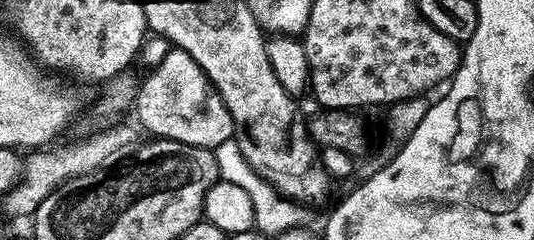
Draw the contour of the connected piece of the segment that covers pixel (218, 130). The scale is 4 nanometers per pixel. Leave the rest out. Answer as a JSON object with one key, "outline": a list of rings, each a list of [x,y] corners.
{"outline":[[[170,49],[164,60],[160,60],[160,64],[147,74],[150,75],[141,79],[136,103],[137,125],[142,125],[147,135],[211,148],[234,136],[234,121],[224,100],[188,52]]]}

